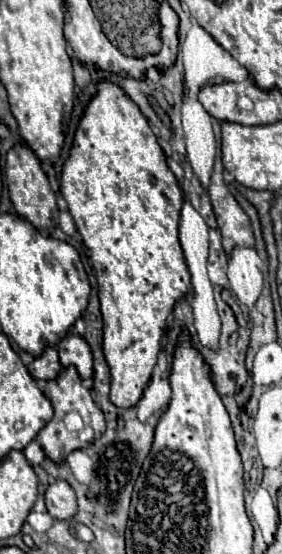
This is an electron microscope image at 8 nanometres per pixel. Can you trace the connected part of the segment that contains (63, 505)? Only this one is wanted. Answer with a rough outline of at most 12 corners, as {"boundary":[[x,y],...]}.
{"boundary":[[66,480],[46,490],[46,510],[56,520],[76,514],[76,496]]}

